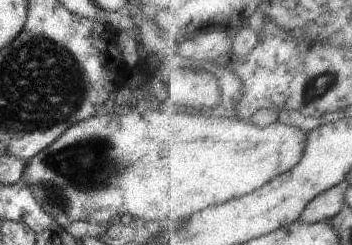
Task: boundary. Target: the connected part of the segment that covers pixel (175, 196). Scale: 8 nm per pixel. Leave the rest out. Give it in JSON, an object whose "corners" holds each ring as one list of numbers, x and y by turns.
{"corners":[[157,103,145,105,144,107,133,107,125,114,103,112,95,113,91,117,78,121,75,125,66,129,54,142,51,142,45,149,35,154,30,160,26,160,23,168,22,178,27,182,31,193,35,196,37,203,43,211,46,211,55,223,61,228,66,228,73,221,83,220,97,224,109,224,119,219,125,213,129,213,133,218,150,221,168,221,168,220,186,220,195,213,203,211,211,206,230,202,232,199,246,196,247,194,257,191,276,177,290,172,291,168,299,165,306,156,309,143,309,131,290,126,285,123,271,124,265,128,261,128,255,123,243,120,241,117,236,119,217,117,209,112,193,112,193,111,169,111,164,112]]}

